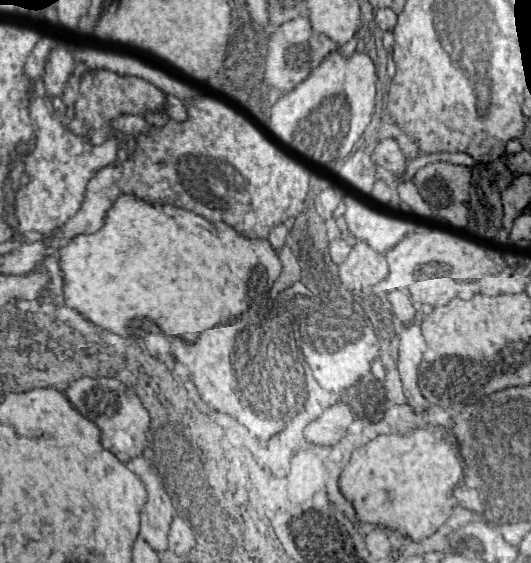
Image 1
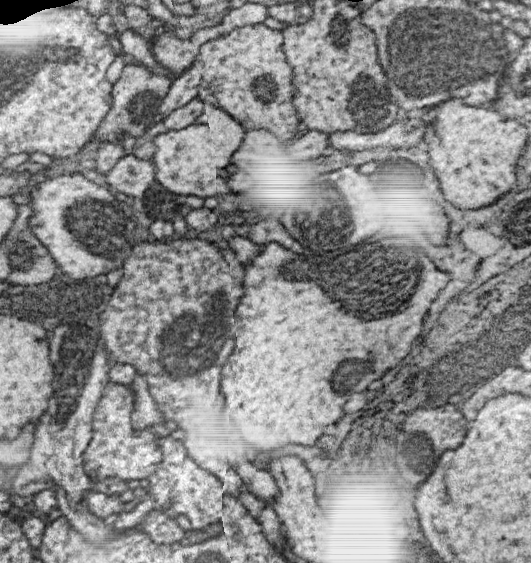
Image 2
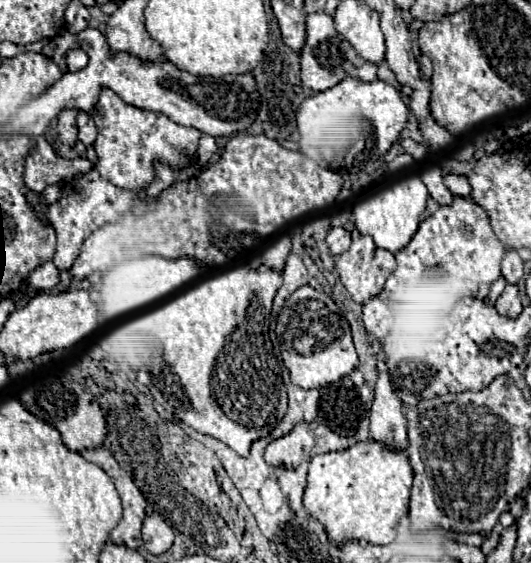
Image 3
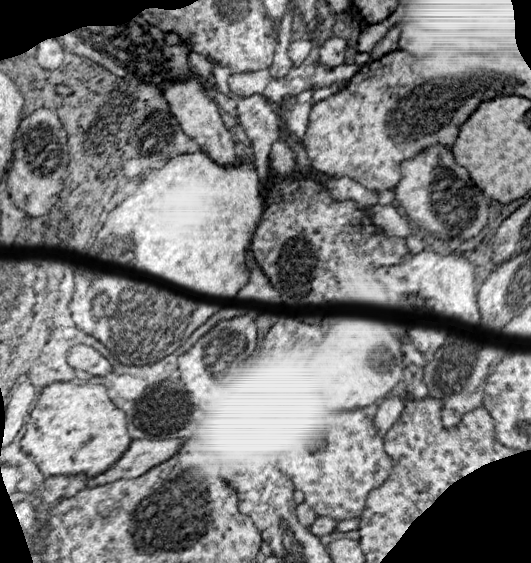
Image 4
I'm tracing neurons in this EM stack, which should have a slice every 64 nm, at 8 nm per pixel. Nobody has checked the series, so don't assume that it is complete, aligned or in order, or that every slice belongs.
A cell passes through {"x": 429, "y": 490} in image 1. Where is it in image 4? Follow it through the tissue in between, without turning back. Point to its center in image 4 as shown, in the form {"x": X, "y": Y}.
{"x": 76, "y": 430}

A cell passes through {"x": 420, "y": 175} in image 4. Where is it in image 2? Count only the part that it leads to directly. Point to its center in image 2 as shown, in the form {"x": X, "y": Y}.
{"x": 80, "y": 371}

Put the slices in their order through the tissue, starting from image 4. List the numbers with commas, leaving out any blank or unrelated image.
4, 3, 2, 1

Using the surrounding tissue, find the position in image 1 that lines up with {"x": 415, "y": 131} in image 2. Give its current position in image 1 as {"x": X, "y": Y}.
{"x": 420, "y": 426}

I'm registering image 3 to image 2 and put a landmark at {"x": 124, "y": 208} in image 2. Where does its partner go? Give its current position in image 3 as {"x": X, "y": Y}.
{"x": 371, "y": 166}

